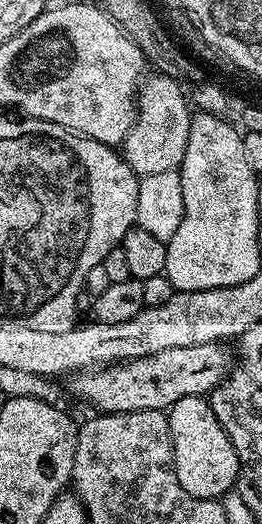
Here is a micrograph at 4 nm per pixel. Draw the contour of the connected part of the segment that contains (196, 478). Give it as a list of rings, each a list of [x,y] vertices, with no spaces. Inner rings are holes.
[[[207,396],[178,399],[178,403],[174,403],[167,410],[167,415],[172,436],[174,467],[178,483],[182,483],[182,491],[198,499],[211,501],[233,492],[240,470],[240,460],[222,423],[218,423],[218,415],[214,415],[211,400]]]

